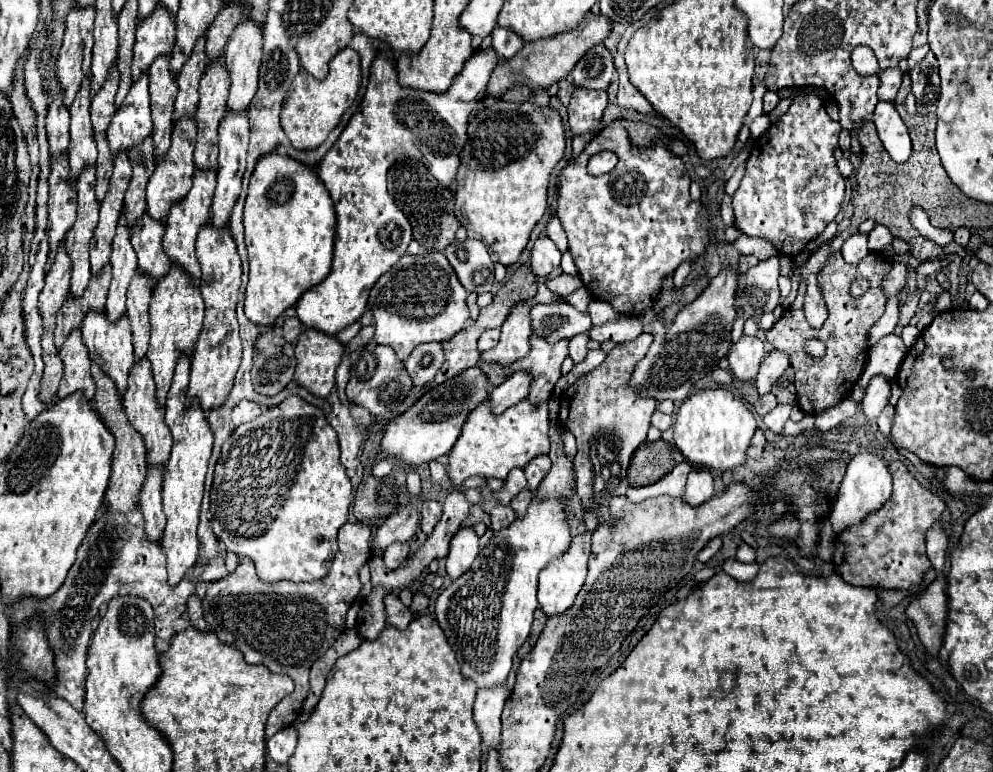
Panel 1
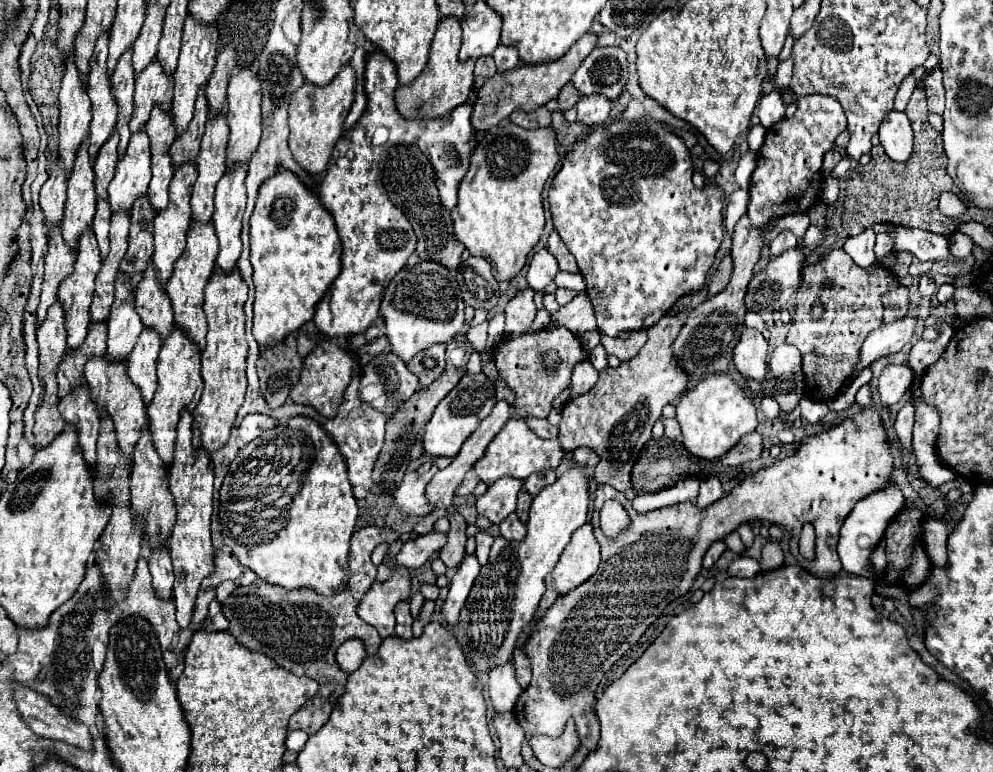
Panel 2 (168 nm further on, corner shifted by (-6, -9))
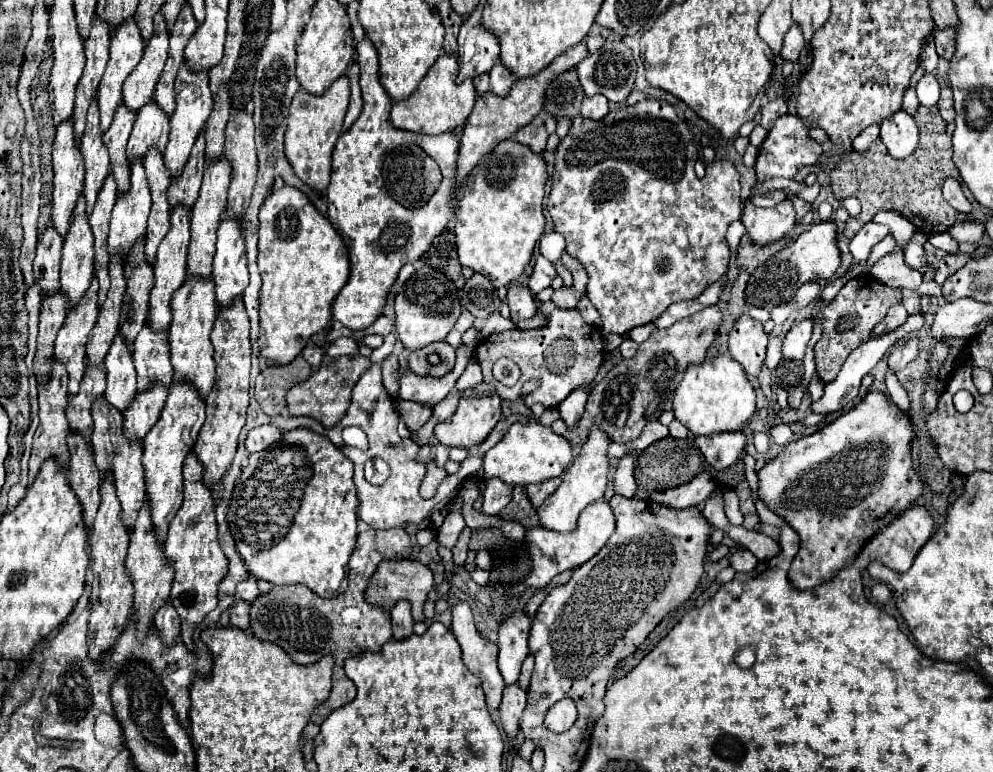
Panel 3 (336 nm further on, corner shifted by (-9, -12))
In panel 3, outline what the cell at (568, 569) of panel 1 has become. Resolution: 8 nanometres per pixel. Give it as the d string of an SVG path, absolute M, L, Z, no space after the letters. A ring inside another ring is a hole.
M599 499L599 501L585 507L585 511L579 517L577 529L571 535L549 533L541 527L527 527L527 531L525 531L525 549L531 557L533 567L531 567L531 573L527 575L525 582L517 583L515 587L511 587L511 593L515 597L519 597L528 585L529 587L535 587L535 589L543 589L559 573L579 569L579 565L587 563L591 557L595 557L595 553L601 551L601 547L611 537L613 529L615 529L615 517L613 517L613 511L611 511L611 507L605 499Z

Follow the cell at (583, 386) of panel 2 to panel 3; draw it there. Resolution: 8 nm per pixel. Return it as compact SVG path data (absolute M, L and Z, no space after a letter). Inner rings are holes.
M589 385L571 391L571 393L567 395L567 399L565 399L563 403L559 403L559 415L561 415L561 419L563 419L567 425L575 425L575 423L581 419L583 411L585 411L585 401L587 401L587 397L589 397Z

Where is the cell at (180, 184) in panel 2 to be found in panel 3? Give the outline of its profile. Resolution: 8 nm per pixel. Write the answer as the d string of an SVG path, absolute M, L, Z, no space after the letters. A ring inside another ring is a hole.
M177 205L171 209L171 229L165 235L165 239L159 245L157 257L155 257L155 287L151 291L149 299L149 317L151 325L155 329L167 329L171 323L171 309L169 301L175 289L179 289L187 277L187 245L189 245L189 209L185 205Z

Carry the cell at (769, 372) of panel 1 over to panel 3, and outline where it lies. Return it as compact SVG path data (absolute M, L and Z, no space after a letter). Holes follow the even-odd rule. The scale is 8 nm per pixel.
M803 319L789 329L789 333L785 335L785 341L783 341L783 359L803 361L805 349L811 339L811 329L813 329L811 319Z

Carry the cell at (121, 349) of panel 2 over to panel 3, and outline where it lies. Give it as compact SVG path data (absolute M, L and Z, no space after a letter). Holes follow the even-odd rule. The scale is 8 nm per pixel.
M117 333L115 341L111 343L111 349L105 357L105 369L107 369L105 399L119 411L125 411L127 405L131 403L131 397L137 391L137 373L131 357L131 347L121 337L121 333Z

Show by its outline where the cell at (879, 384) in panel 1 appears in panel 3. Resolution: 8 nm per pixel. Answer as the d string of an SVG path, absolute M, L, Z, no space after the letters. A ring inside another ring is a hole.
M911 337L905 345L893 349L893 353L889 355L889 369L891 369L893 373L897 373L897 371L903 369L909 361L913 361L913 359L917 357L917 353L919 353L919 341L917 341L917 337Z

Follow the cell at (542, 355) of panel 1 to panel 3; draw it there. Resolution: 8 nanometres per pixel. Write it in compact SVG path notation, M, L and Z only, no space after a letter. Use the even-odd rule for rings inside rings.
M551 301L543 303L541 307L543 307L543 313L547 315L547 325L531 331L517 329L517 331L493 333L487 339L483 339L475 349L477 363L483 369L483 381L495 385L501 399L515 401L523 397L527 407L533 407L535 403L541 403L543 407L561 403L573 389L577 389L579 385L591 383L599 371L599 365L603 363L603 335L595 325L585 323L575 309L561 309ZM499 357L507 357L515 361L521 369L521 377L513 387L505 387L493 377L491 369ZM533 379L537 379L541 385L535 391L523 395L521 387Z

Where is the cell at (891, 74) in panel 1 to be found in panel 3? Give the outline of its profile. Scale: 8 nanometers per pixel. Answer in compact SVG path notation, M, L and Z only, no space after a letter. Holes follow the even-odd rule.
M909 87L907 91L905 91L905 97L903 97L903 111L907 111L909 115L915 115L915 111L917 111L917 107L919 107L919 101L917 101L917 95L915 95L915 89L913 87Z

